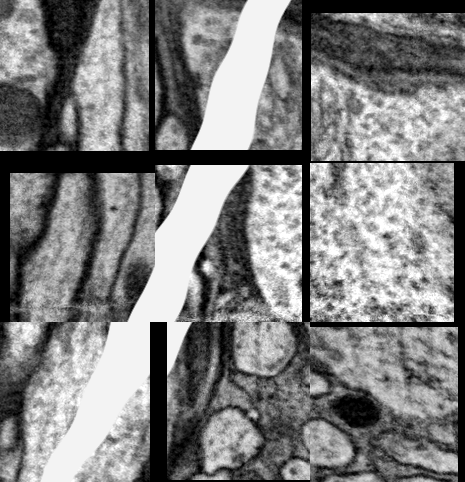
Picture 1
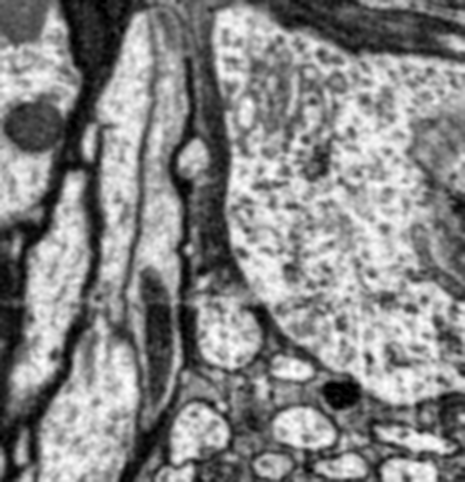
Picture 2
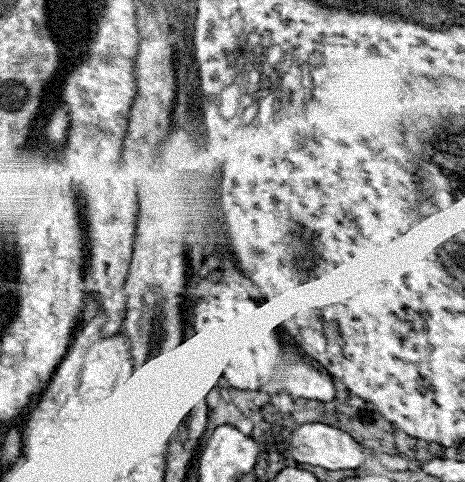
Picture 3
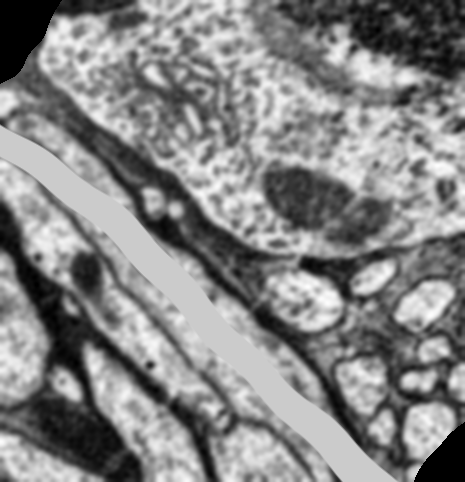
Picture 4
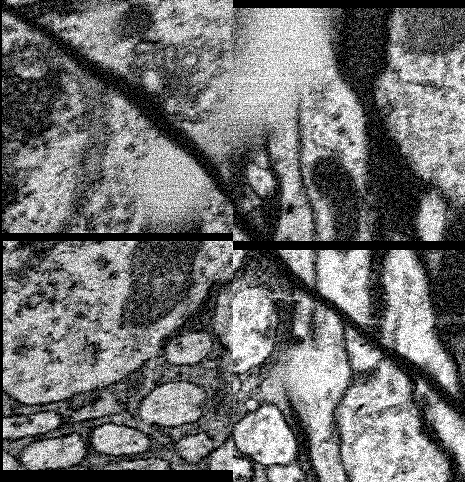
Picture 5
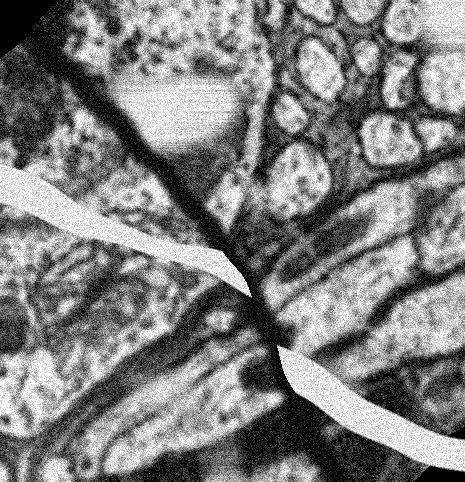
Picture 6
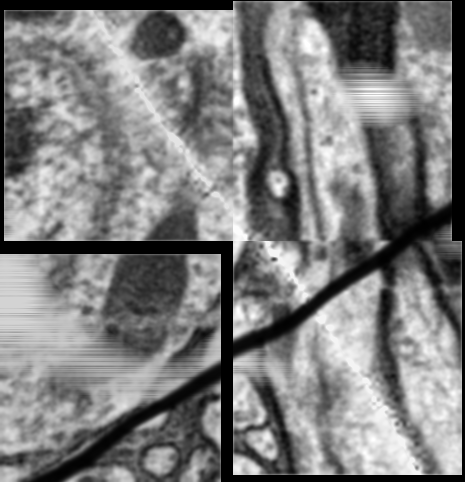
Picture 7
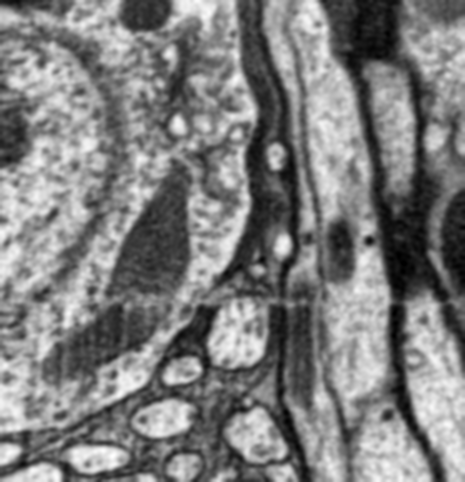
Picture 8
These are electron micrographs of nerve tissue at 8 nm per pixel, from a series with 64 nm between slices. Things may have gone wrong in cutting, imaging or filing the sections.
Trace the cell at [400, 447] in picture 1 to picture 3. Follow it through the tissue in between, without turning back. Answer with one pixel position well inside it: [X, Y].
[453, 473]

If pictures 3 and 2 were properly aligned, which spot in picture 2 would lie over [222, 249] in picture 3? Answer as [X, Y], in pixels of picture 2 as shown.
[220, 259]

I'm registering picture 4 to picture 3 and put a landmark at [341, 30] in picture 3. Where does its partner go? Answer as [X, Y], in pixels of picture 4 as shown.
[185, 9]

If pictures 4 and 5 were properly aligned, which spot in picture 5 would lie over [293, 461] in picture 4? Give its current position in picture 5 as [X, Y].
[344, 432]

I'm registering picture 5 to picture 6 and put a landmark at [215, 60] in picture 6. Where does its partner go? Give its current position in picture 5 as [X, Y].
[100, 338]

